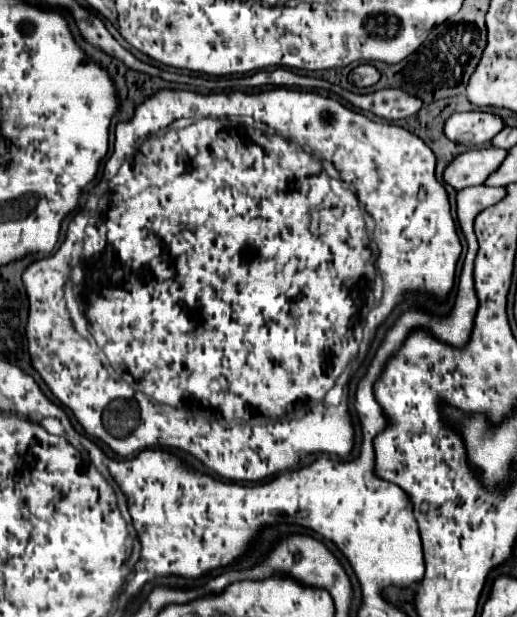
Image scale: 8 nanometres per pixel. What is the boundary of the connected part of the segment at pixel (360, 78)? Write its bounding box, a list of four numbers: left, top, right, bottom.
[353,63,381,87]

